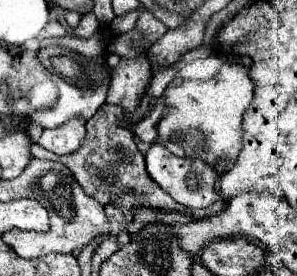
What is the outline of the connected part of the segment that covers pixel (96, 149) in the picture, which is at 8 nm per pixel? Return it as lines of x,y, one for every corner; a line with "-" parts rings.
102,104
98,108
98,112
86,122
86,138
82,142
82,146
74,152
74,154
66,154
66,156
56,156
48,150
44,150
38,144
30,146
30,154
32,158
44,158
44,160
56,160
62,162
64,166
70,168
70,172
74,174
74,178
78,180
78,184
84,188
86,194
90,194
92,198
96,198
100,204
108,204
110,200
114,200
116,196
120,196
122,192
130,192
134,190
136,196
142,194
142,198
148,200
150,206
154,208
162,208
162,210
170,210
170,212
180,212
186,210
182,204
174,202
146,172
144,166
144,156
142,152
138,152
136,144
134,144
134,134
130,128
120,128
118,120
124,116
124,110
118,104

